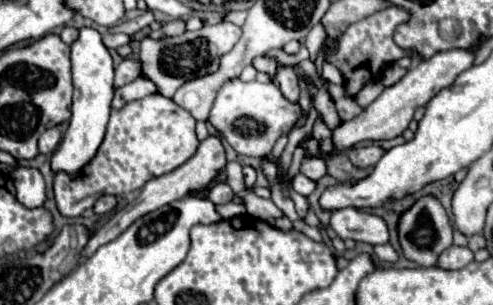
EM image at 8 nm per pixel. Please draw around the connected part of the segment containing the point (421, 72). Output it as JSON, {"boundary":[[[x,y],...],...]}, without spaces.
{"boundary":[[[454,48],[454,50],[438,52],[432,58],[420,60],[418,66],[408,70],[400,82],[396,82],[394,86],[388,86],[368,108],[364,108],[364,112],[360,116],[356,116],[354,120],[342,122],[340,126],[336,126],[332,130],[336,154],[340,154],[342,150],[350,150],[354,144],[364,142],[364,140],[380,142],[386,138],[400,136],[408,128],[408,124],[414,116],[414,110],[418,106],[424,106],[436,92],[440,92],[440,88],[448,88],[448,84],[452,84],[452,80],[456,80],[458,74],[462,74],[464,70],[468,70],[472,66],[474,56],[476,54],[472,50]]]}

